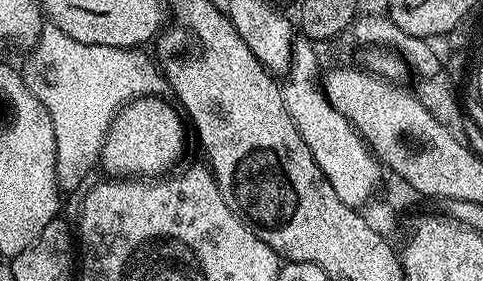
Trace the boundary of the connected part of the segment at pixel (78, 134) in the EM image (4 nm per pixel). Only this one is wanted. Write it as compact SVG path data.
M50 22L44 23L42 30L39 31L39 39L26 53L27 61L21 65L21 73L28 90L52 120L56 150L56 182L64 193L84 187L83 179L97 168L99 148L103 144L111 120L127 101L144 94L163 94L168 91L162 71L154 63L142 64L134 54L136 54L134 51L125 48L85 45L83 42L77 42Z

